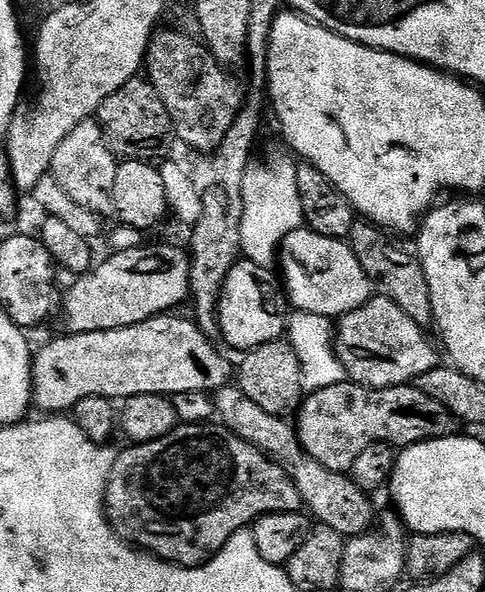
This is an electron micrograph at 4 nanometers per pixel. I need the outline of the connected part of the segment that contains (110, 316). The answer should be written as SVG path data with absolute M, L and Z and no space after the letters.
M148 244L113 251L109 260L81 275L68 293L63 293L64 324L69 333L118 330L146 322L152 316L171 313L189 299L192 262L187 251L172 244Z

